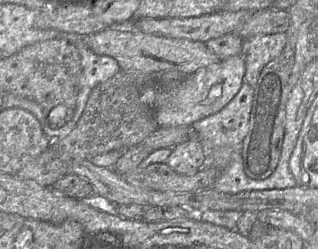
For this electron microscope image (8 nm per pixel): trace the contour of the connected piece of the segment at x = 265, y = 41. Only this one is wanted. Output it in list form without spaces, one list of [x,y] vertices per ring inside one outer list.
[[[286,33],[257,35],[244,39],[241,52],[245,60],[244,83],[254,87],[262,69],[281,55],[286,43]]]

